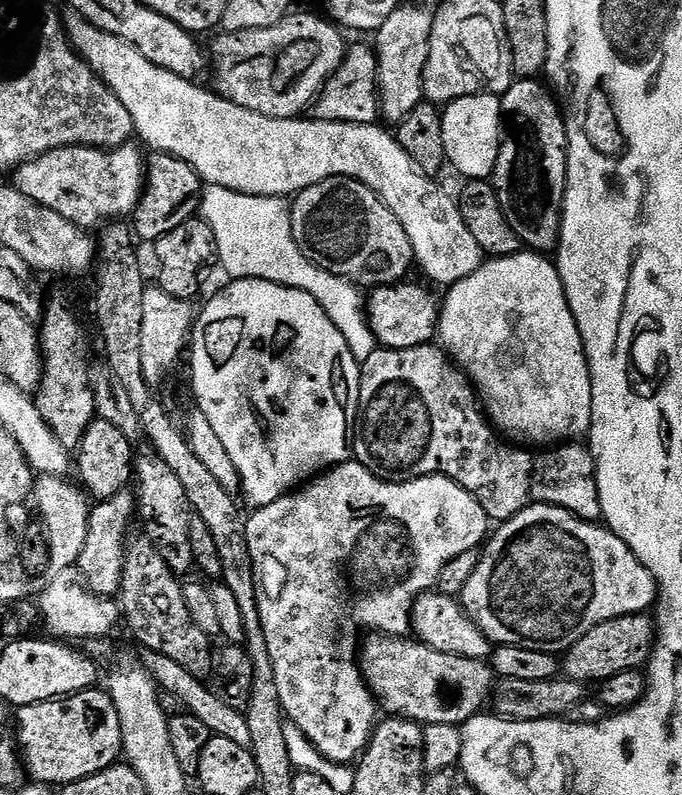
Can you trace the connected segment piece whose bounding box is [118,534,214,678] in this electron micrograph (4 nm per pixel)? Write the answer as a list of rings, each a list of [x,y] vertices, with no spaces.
[[[143,534],[129,539],[124,550],[124,569],[118,603],[122,609],[123,619],[128,620],[128,628],[132,636],[141,644],[141,649],[150,652],[161,652],[166,658],[178,662],[178,666],[186,666],[190,674],[201,678],[207,677],[214,668],[213,641],[198,627],[198,622],[190,618],[190,610],[186,610],[184,584],[166,566],[162,554]]]

